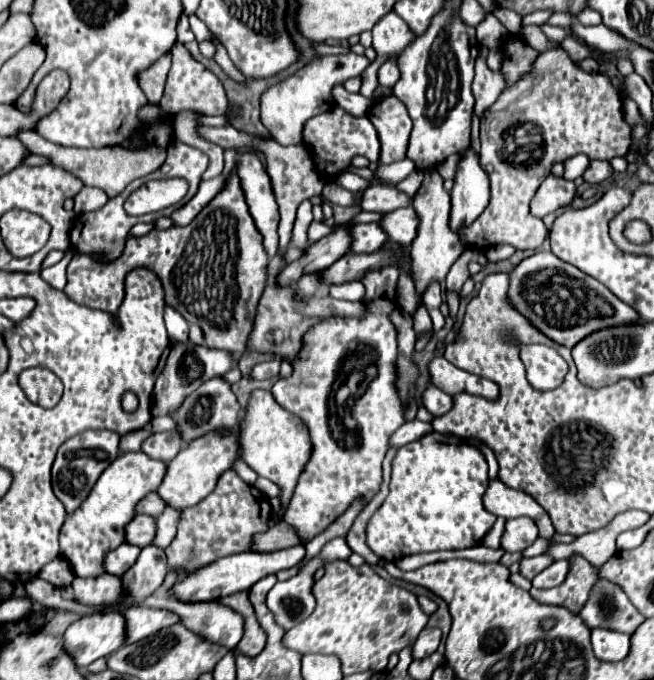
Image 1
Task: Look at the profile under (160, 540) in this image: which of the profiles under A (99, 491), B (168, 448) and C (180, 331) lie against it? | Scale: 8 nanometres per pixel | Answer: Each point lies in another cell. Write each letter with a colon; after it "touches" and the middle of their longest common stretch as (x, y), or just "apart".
A: apart
B: apart
C: apart

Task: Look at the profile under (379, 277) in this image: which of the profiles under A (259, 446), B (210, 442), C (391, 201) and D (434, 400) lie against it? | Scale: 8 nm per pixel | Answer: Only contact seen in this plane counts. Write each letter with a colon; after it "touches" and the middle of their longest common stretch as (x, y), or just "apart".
A: touches (308, 439)
B: apart
C: apart
D: apart

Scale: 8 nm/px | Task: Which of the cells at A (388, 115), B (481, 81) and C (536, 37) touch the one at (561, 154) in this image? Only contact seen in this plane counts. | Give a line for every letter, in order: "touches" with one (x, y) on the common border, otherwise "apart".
A: apart
B: touches (493, 103)
C: touches (548, 48)

